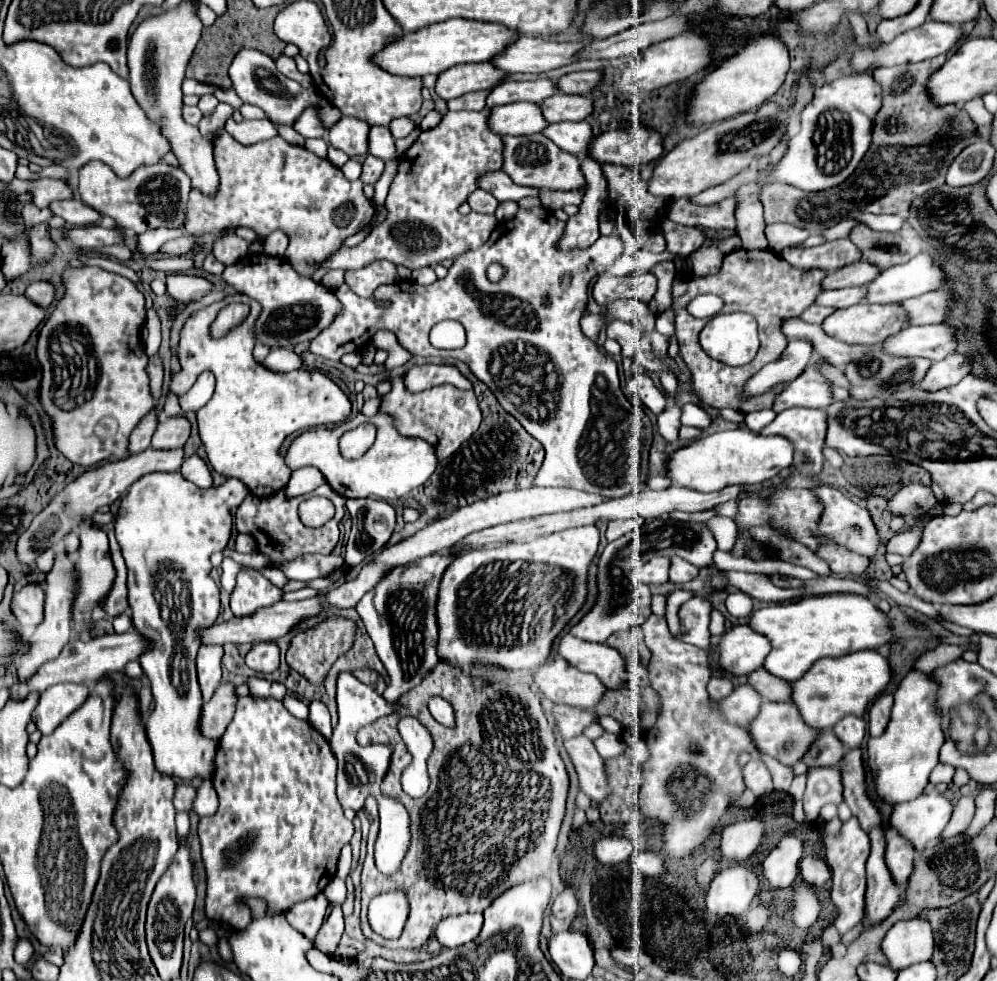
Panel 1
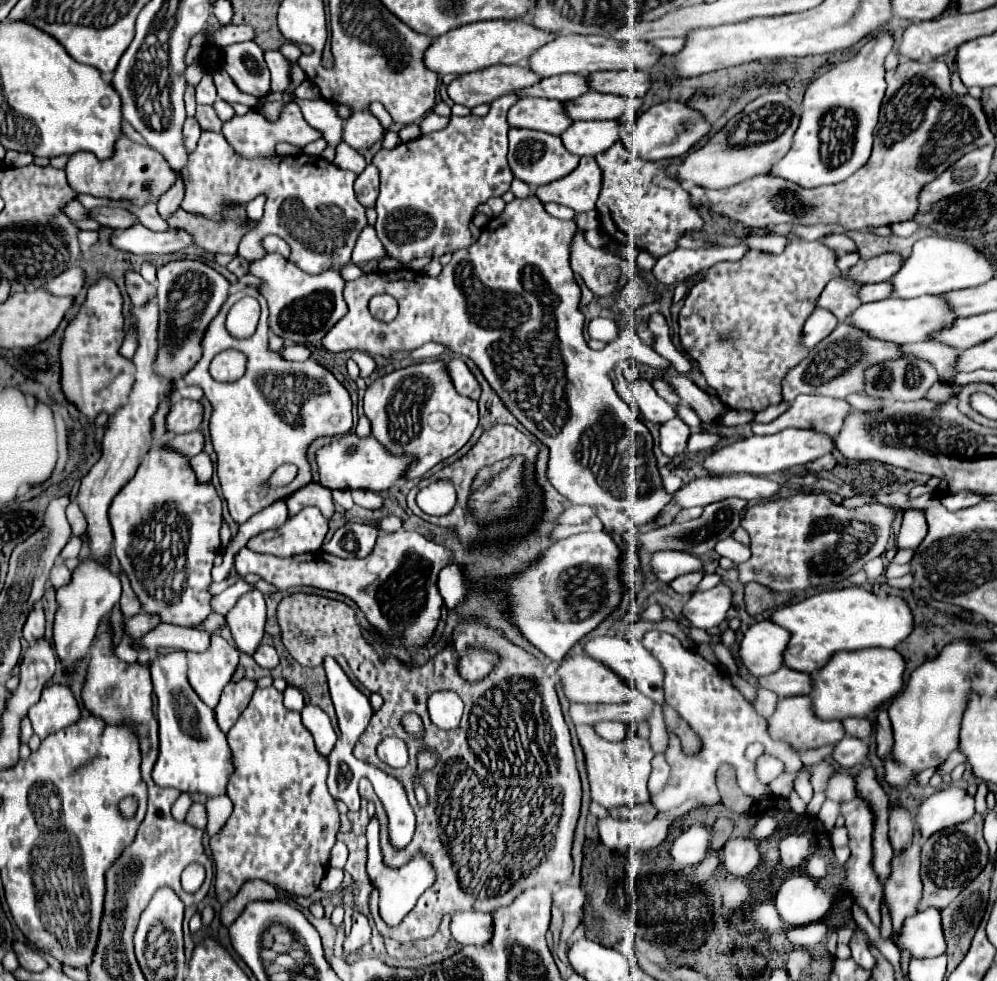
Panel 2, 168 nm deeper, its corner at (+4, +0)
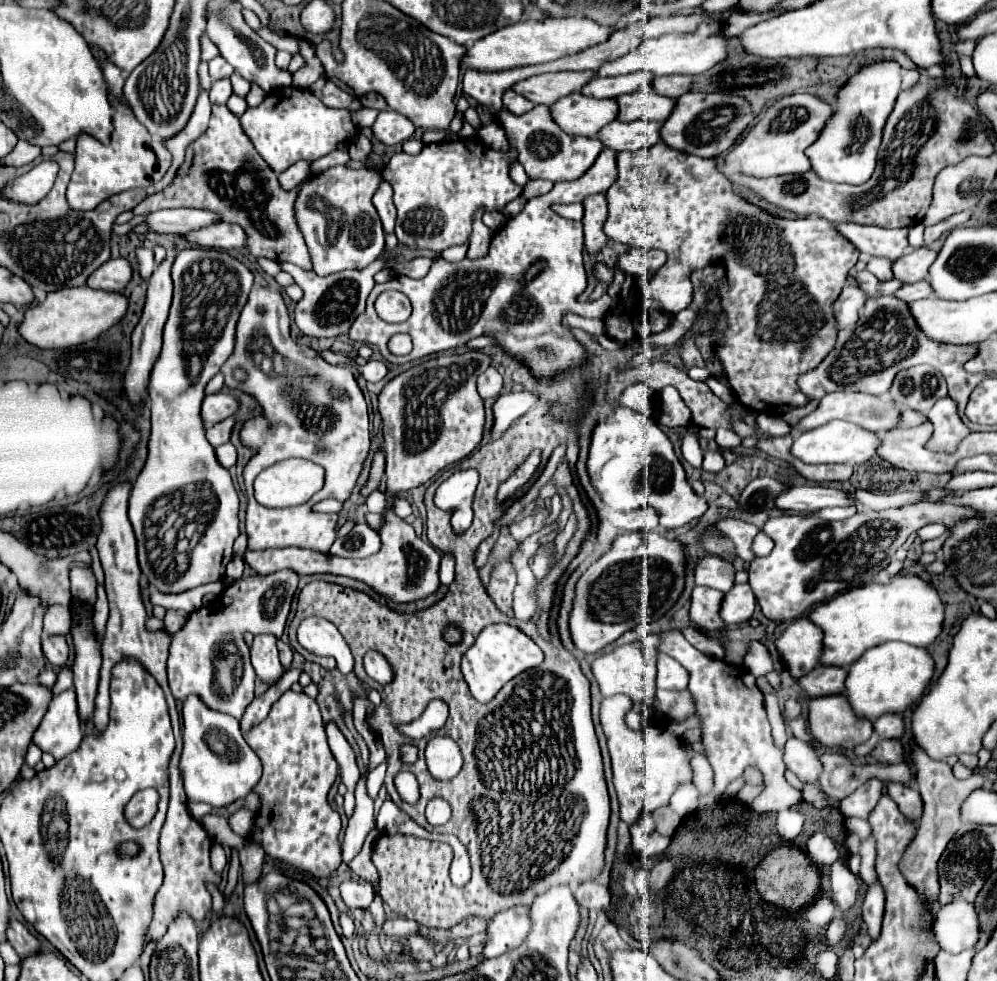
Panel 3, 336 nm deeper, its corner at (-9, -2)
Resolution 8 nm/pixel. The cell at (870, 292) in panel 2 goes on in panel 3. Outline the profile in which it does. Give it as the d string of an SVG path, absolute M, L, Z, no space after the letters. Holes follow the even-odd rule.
M918 281L918 283L910 283L910 285L902 285L894 297L896 299L902 299L906 303L914 301L914 299L922 299L922 297L930 297L932 291L930 291L930 283L928 281Z

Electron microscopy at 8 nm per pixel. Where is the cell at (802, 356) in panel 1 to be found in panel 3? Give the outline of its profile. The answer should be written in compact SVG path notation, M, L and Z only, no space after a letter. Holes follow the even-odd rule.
M846 285L840 293L840 297L834 301L834 317L836 317L836 329L852 327L858 321L858 313L866 303L866 295L856 285Z

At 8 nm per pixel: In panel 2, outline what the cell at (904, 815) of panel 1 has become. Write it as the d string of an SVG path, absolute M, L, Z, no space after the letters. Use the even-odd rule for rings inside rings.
M949 785L943 791L931 795L921 803L915 817L915 827L927 839L935 831L941 831L949 825L969 821L975 815L975 799L961 787Z

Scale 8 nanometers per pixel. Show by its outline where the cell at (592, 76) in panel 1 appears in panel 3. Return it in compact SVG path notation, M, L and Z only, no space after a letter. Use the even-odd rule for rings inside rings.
M670 75L670 77L654 77L652 79L652 91L664 97L678 99L680 95L690 91L692 77L688 75Z

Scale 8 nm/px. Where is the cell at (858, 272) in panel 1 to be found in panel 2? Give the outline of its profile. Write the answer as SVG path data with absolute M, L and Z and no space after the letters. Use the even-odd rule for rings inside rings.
M883 253L873 259L859 259L859 263L847 271L847 277L861 281L861 283L879 283L889 281L897 269L901 269L903 259L897 253Z

